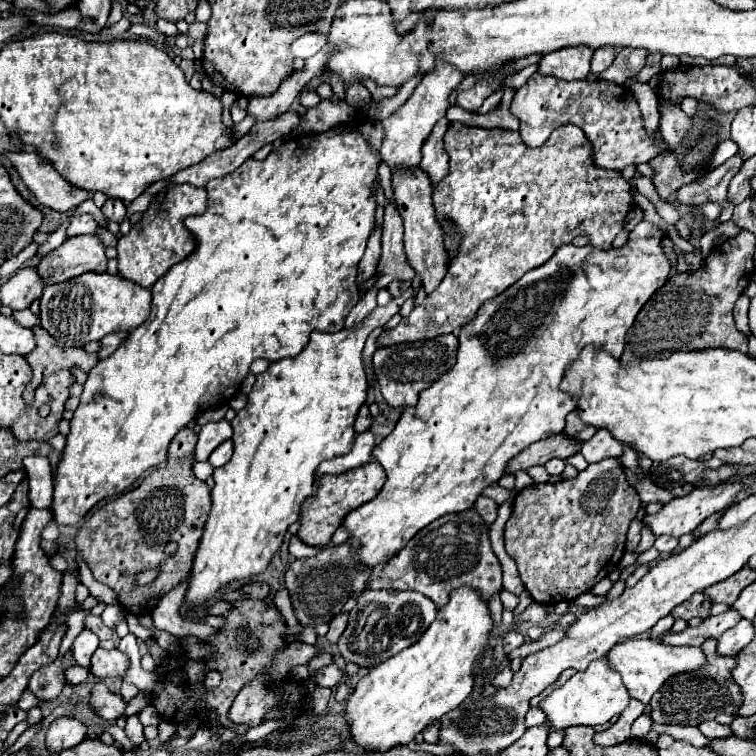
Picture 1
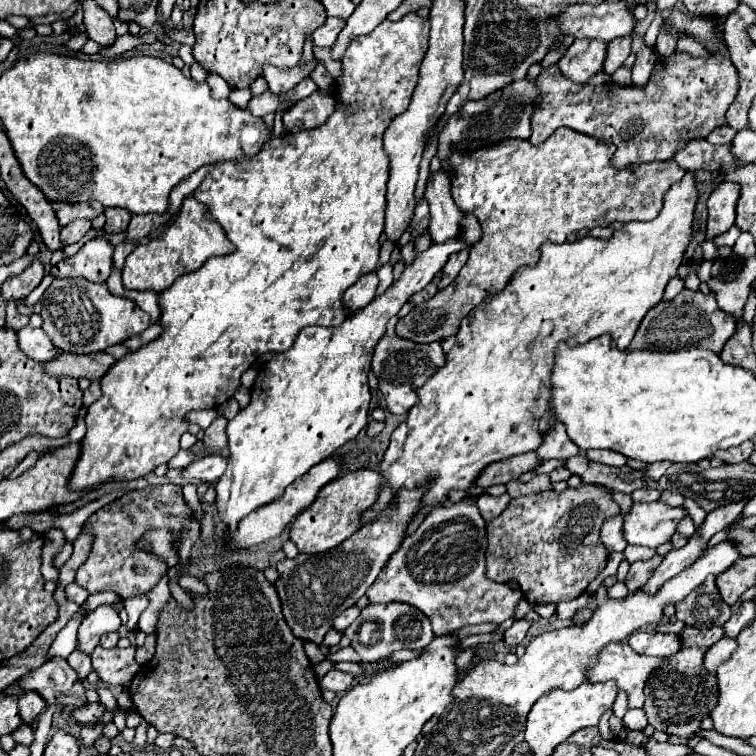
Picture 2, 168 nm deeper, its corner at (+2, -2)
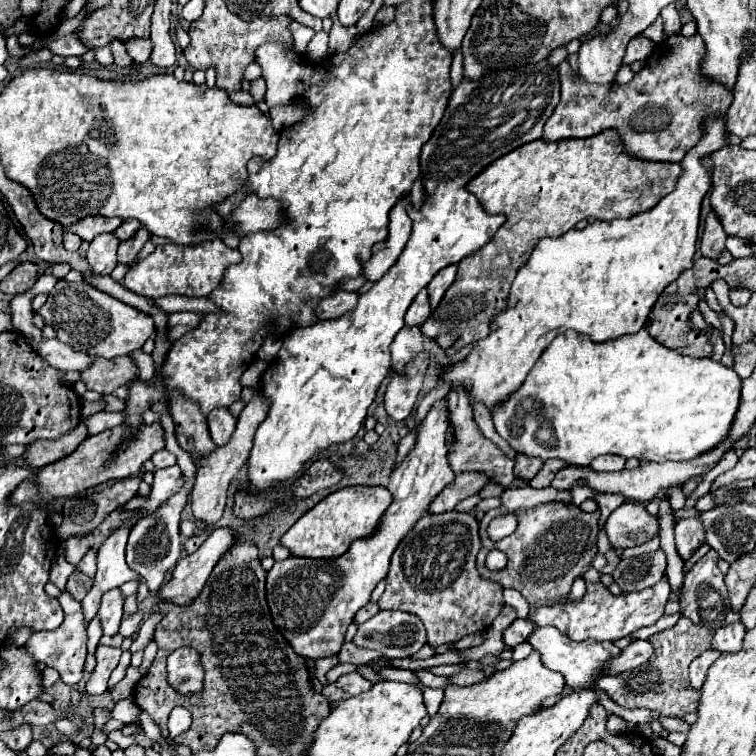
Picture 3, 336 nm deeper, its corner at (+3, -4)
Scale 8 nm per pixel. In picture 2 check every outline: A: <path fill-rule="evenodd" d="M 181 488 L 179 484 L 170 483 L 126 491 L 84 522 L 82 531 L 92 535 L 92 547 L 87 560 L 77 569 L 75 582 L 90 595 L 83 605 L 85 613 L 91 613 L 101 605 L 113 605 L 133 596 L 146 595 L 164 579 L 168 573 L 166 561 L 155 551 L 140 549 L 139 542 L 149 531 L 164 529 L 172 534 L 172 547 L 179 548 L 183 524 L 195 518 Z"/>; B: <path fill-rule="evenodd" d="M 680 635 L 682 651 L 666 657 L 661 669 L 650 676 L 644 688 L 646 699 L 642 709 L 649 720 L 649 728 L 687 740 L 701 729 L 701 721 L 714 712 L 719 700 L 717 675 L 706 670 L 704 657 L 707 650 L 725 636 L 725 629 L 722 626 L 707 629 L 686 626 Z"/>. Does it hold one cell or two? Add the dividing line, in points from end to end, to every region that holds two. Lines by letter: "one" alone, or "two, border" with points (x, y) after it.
A: two, border (89, 594), (97, 591), (114, 591), (122, 599)
B: one

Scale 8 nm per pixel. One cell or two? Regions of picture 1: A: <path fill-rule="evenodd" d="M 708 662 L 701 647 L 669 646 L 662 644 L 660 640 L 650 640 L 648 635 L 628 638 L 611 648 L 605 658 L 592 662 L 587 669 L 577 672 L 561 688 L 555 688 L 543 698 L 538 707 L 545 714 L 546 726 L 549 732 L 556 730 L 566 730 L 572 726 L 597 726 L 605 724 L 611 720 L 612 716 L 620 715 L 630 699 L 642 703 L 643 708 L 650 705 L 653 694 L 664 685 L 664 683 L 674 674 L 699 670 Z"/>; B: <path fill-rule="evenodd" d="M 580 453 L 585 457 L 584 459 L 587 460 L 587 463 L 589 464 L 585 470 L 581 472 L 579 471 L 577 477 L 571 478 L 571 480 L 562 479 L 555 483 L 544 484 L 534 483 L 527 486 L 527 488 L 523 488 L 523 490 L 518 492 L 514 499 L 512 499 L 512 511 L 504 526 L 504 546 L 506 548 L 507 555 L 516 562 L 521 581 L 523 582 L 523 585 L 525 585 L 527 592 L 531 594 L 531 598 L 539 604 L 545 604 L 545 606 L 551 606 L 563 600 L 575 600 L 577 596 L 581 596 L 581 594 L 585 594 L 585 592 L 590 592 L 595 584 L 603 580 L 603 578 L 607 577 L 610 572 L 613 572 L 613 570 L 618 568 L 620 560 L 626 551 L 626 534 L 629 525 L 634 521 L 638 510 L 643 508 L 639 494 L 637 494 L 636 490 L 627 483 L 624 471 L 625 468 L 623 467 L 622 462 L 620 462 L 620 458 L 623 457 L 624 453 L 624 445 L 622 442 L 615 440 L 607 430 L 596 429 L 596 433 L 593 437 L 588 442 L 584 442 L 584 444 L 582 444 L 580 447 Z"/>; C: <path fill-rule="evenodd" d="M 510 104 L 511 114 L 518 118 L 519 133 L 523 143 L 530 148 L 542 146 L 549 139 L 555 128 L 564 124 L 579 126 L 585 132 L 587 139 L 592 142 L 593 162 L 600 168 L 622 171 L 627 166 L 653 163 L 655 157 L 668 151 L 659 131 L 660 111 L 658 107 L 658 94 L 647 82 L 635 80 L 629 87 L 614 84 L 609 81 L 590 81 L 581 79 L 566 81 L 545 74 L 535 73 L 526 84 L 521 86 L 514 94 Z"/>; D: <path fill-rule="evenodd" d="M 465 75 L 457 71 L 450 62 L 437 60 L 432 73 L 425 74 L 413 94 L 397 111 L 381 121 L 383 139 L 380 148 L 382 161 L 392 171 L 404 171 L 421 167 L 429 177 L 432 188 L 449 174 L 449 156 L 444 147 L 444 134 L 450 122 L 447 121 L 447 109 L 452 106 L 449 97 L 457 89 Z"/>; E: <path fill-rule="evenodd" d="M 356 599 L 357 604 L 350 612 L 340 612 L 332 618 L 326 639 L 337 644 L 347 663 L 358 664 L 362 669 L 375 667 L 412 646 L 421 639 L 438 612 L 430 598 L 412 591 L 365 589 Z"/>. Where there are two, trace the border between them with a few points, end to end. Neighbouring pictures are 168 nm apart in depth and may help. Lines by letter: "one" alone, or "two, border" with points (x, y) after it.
A: two, border (606, 657), (608, 665), (620, 676), (630, 698)
B: two, border (619, 460), (614, 457), (605, 457), (589, 464)
C: two, border (628, 87), (628, 90), (637, 102), (644, 127), (650, 133), (658, 130)
D: two, border (445, 117), (442, 117), (432, 127), (422, 144), (419, 166)
E: two, border (348, 612), (346, 626), (335, 642)

